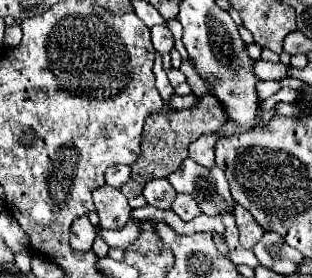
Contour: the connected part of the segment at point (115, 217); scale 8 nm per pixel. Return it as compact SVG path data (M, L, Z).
M109 184L99 186L93 192L93 200L95 200L95 210L99 216L101 228L117 230L127 224L131 206L127 204L127 198L123 196L123 192L119 188L113 188Z

